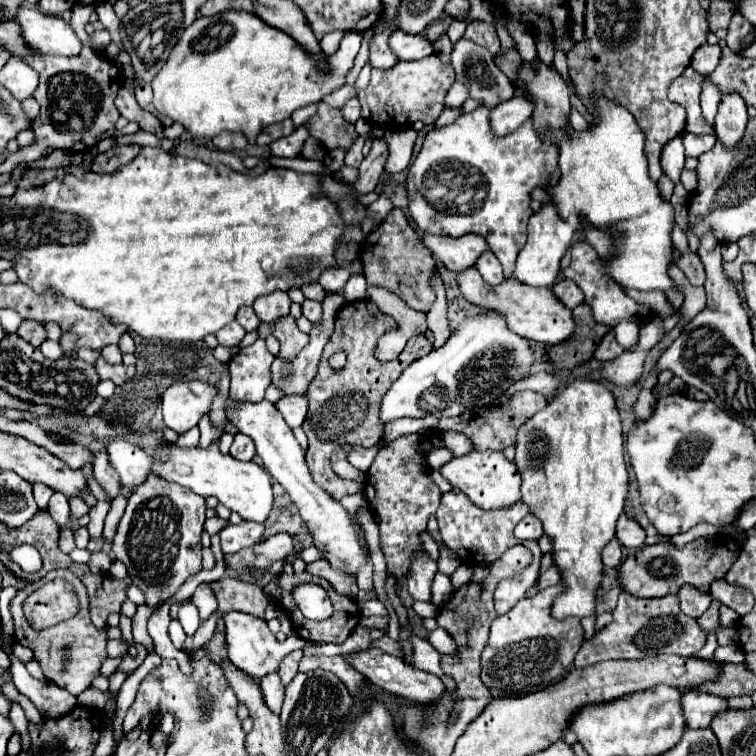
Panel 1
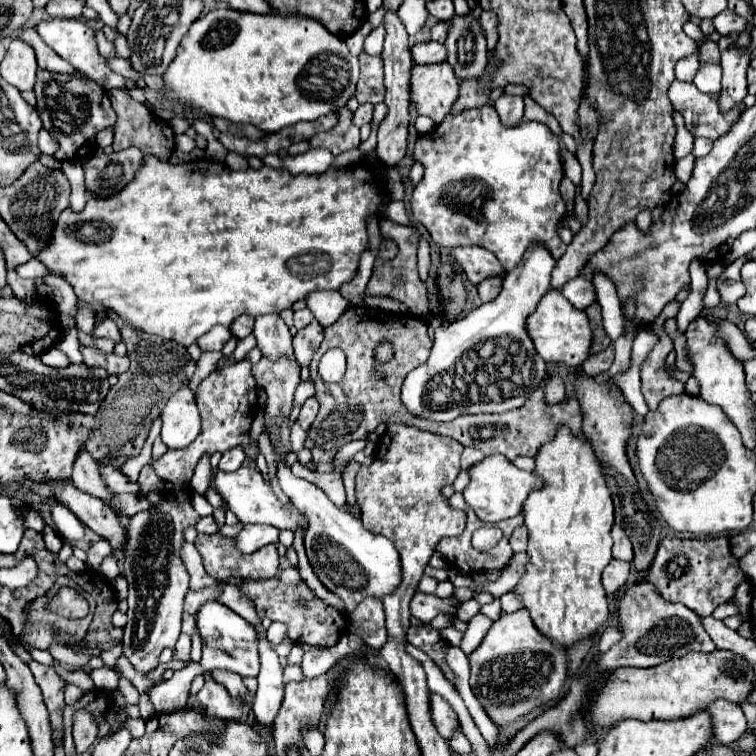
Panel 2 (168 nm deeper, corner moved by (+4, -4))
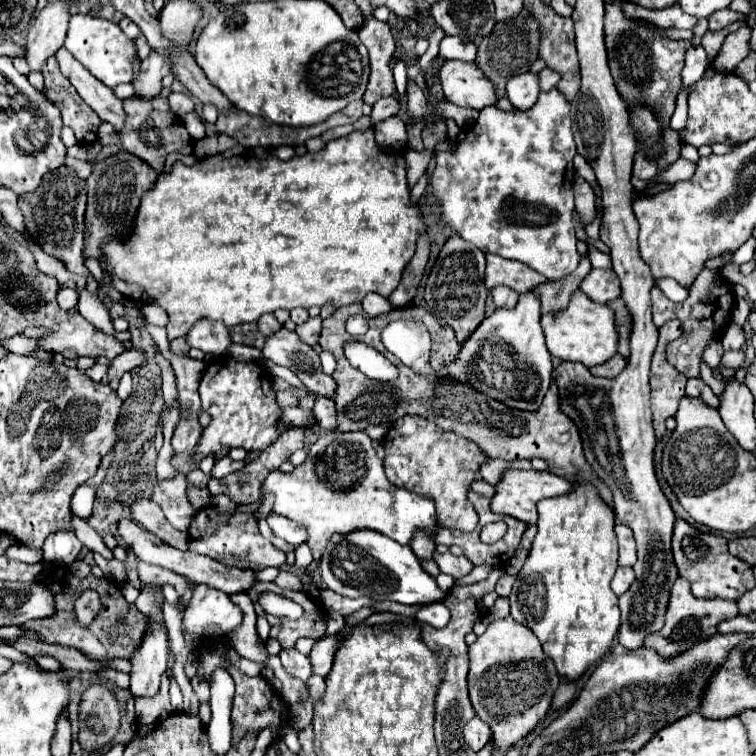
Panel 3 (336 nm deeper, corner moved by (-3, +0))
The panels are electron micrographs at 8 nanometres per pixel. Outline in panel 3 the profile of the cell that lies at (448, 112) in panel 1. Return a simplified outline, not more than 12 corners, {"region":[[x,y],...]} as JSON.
{"region":[[525,7],[495,23],[475,63],[505,97],[539,59],[539,23]]}

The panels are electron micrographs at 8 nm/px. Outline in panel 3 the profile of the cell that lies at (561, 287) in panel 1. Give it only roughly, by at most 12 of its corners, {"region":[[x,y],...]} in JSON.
{"region":[[591,269],[579,289],[595,303],[621,297],[611,271]]}

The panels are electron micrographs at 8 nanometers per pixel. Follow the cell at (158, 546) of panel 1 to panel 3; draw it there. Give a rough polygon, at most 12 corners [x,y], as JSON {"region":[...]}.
{"region":[[151,621],[131,659],[133,697],[155,697],[167,669],[167,629]]}

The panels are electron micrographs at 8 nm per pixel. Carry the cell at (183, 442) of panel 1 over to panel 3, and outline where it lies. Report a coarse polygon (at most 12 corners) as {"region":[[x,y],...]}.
{"region":[[211,361],[201,379],[195,461],[221,447],[267,449],[311,429],[311,409],[279,409],[259,361]]}

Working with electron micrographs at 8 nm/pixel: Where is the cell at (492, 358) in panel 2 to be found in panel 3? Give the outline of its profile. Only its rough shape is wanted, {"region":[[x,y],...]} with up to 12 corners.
{"region":[[533,291],[495,309],[449,375],[537,411],[553,369]]}

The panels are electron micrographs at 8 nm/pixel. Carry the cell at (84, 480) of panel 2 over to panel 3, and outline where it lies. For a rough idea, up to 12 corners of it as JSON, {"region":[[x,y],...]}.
{"region":[[139,499],[131,515],[167,545],[187,549],[187,533],[165,519],[151,499]]}

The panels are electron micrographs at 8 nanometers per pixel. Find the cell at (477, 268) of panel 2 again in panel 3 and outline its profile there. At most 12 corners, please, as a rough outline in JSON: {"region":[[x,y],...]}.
{"region":[[487,255],[485,285],[505,285],[519,295],[545,277],[519,261]]}

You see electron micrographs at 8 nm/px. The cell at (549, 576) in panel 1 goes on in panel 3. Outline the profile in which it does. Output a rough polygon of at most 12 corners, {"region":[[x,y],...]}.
{"region":[[497,599],[489,611],[491,619],[509,615],[509,601]]}

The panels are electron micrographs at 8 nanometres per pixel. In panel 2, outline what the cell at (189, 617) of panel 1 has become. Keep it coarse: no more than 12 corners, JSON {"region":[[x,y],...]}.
{"region":[[182,633],[176,641],[176,655],[190,659],[190,635]]}

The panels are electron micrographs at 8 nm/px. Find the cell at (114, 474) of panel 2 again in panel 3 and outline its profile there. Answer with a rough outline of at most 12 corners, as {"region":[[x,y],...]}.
{"region":[[187,477],[155,483],[151,499],[167,521],[187,533],[195,509],[185,489]]}

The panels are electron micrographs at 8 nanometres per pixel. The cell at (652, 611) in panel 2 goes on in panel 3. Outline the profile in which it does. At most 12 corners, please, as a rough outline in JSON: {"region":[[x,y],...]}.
{"region":[[671,589],[665,627],[645,647],[673,657],[739,615],[737,601]]}

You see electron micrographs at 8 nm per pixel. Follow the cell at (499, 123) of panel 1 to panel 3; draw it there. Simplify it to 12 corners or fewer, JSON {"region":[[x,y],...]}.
{"region":[[537,73],[515,75],[507,83],[513,107],[529,109],[539,97]]}

